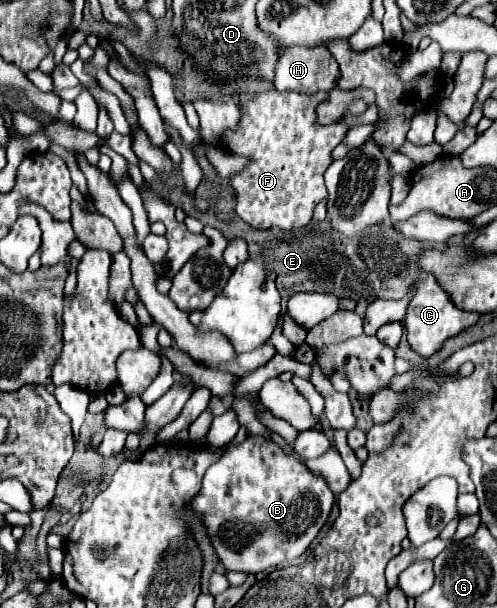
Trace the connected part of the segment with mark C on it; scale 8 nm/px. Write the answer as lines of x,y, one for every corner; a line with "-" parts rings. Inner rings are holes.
427,273
415,287
415,295
409,301
409,311
405,315
405,323
407,323
407,339
411,343
411,347
423,355
429,357
433,355
437,349
441,349
441,343
445,343
449,337
459,335
463,329
475,325
479,321
479,313
471,313
471,311
463,311
457,309
451,301
451,295
439,285
439,281
435,279
435,275

